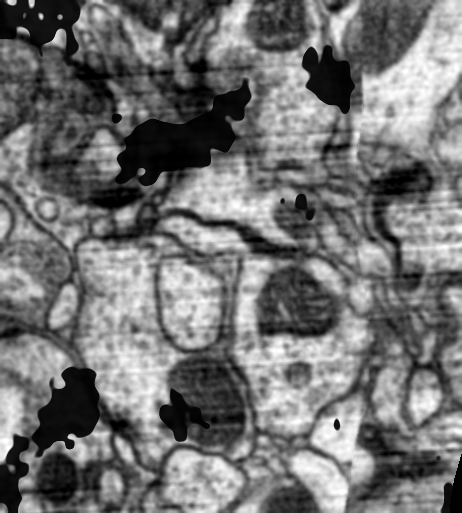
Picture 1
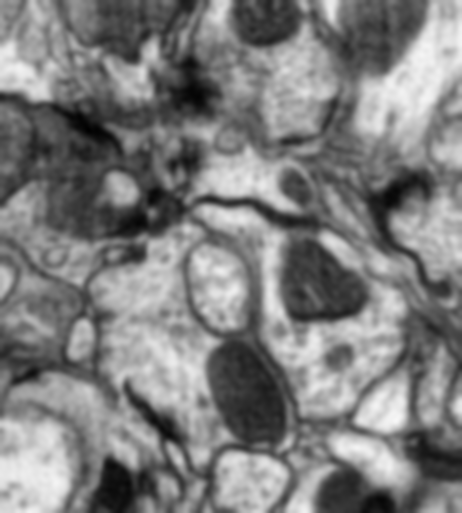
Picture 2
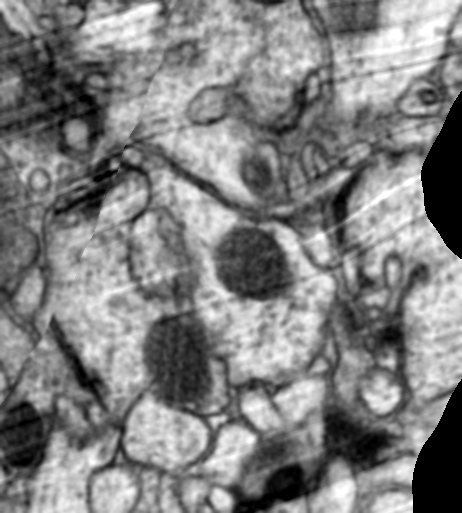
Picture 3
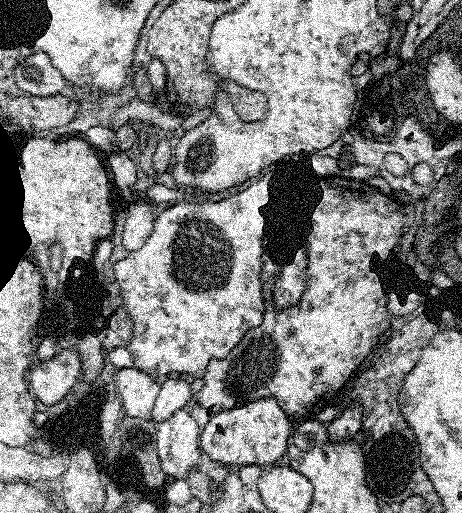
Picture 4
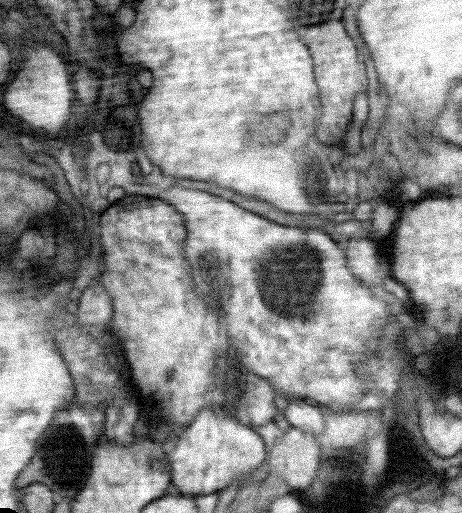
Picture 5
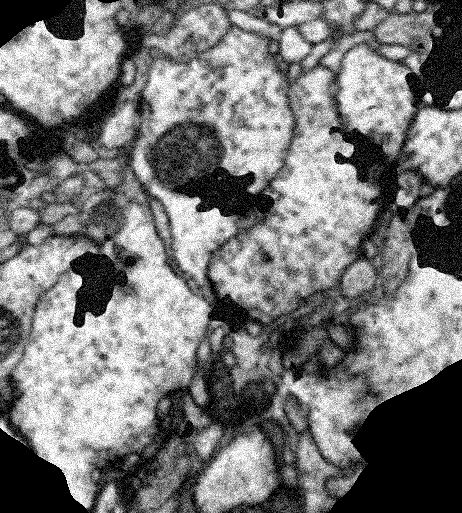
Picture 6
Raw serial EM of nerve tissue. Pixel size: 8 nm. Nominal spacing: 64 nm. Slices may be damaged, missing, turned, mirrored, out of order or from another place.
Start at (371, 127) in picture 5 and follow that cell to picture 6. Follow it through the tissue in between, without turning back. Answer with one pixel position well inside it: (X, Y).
(22, 220)

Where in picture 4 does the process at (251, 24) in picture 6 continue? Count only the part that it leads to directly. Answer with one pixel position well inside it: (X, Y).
(119, 357)

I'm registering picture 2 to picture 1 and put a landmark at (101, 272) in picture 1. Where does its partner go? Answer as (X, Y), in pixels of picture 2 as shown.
(118, 295)

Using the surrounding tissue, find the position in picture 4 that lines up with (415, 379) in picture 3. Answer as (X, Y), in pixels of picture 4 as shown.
(20, 359)

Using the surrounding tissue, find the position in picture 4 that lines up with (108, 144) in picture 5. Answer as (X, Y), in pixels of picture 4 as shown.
(388, 134)

